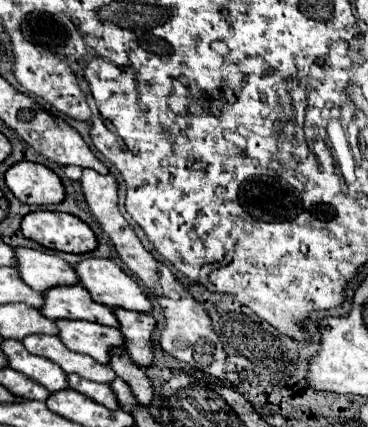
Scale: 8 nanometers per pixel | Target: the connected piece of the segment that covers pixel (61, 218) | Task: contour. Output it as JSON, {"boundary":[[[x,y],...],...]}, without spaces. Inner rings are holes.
{"boundary":[[[32,212],[24,216],[22,232],[26,238],[60,252],[86,254],[98,246],[98,240],[86,222],[62,212]]]}

